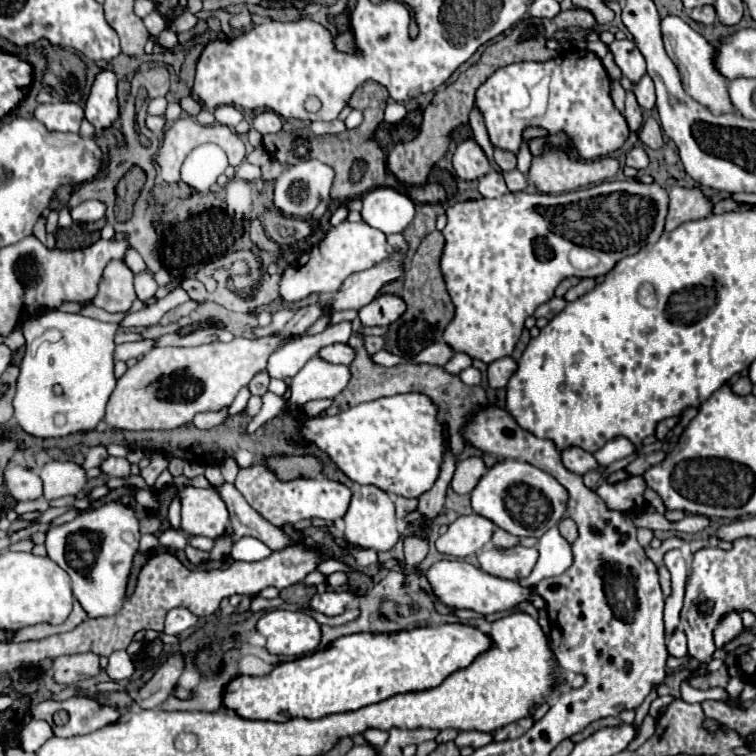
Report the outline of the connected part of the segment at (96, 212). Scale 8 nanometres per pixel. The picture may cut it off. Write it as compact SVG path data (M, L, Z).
M87 200L71 210L71 218L73 218L73 222L97 222L97 220L105 218L105 212L107 212L105 202Z

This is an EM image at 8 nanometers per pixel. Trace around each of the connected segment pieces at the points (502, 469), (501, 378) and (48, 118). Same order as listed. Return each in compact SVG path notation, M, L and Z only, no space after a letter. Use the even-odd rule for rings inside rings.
M503 460L491 466L471 492L473 510L489 518L495 526L515 536L541 538L565 514L567 490L545 470L521 460Z
M511 356L499 358L499 360L491 362L489 368L487 368L489 386L491 386L491 388L505 388L515 370L517 370L517 362L515 362Z
M73 102L39 104L35 108L35 118L51 132L79 132L83 108Z

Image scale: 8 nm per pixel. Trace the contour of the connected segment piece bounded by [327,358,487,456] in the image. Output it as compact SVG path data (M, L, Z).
M355 358L351 364L351 382L347 384L347 388L337 394L333 398L333 404L327 408L327 414L339 414L343 410L347 410L349 406L357 406L361 402L369 402L369 400L377 400L377 398L385 398L385 396L395 396L395 394L407 394L407 392L419 392L431 398L431 402L437 406L437 418L441 422L447 422L451 426L451 446L453 452L459 456L463 452L463 438L459 436L459 428L465 424L465 416L467 412L471 412L475 406L483 406L487 404L487 396L485 392L469 392L469 386L465 386L459 376L451 376L447 372L443 372L443 368L439 366L429 366L429 364L399 364L393 368L381 368L377 364L373 364L369 358L361 360Z

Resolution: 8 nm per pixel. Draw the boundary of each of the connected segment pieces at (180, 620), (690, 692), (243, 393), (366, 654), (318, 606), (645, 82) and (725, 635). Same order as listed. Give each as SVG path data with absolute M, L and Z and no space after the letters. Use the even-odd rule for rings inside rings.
M173 608L167 618L165 618L165 634L173 634L179 636L185 630L193 630L199 626L199 618L195 614L191 614L187 608Z
M681 684L681 694L683 694L683 700L687 700L687 702L703 702L705 698L715 698L713 690L707 690L707 692L695 690L689 684Z
M247 387L242 388L237 396L235 397L234 401L228 407L228 414L229 416L235 415L240 413L244 410L247 405L249 398L251 397L251 392Z
M441 624L415 628L411 632L399 632L391 636L373 636L373 634L349 634L331 642L325 650L319 650L311 656L287 662L277 666L269 676L239 676L235 678L225 692L225 706L235 710L241 718L249 720L271 720L287 722L291 718L319 720L331 714L355 712L363 706L383 702L391 696L405 692L423 692L439 686L447 676L457 670L467 668L479 654L487 652L493 646L489 634L473 628L469 624Z
M323 592L311 598L311 608L325 616L339 616L345 610L345 604L353 598L349 592Z
M647 74L639 80L639 84L631 84L624 76L619 79L619 82L626 91L632 90L635 93L637 102L643 110L655 108L655 88L653 88L653 80Z
M737 612L725 614L723 618L719 618L719 626L715 626L715 634L713 634L715 646L723 648L723 644L733 640L741 630L743 630L743 624L741 624L739 614Z

